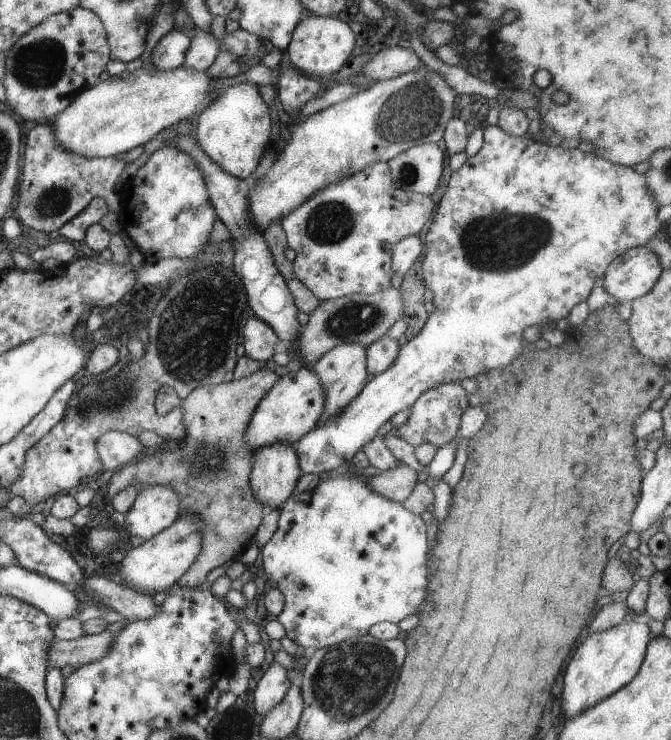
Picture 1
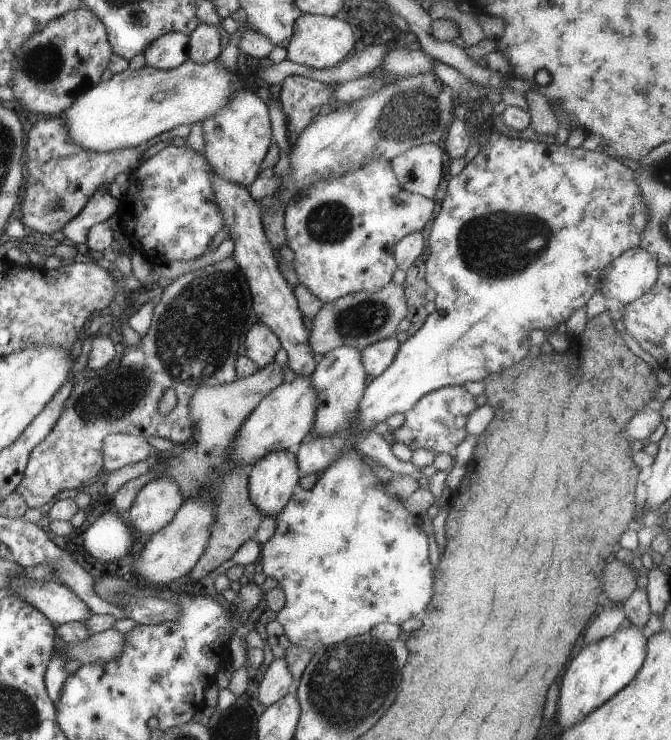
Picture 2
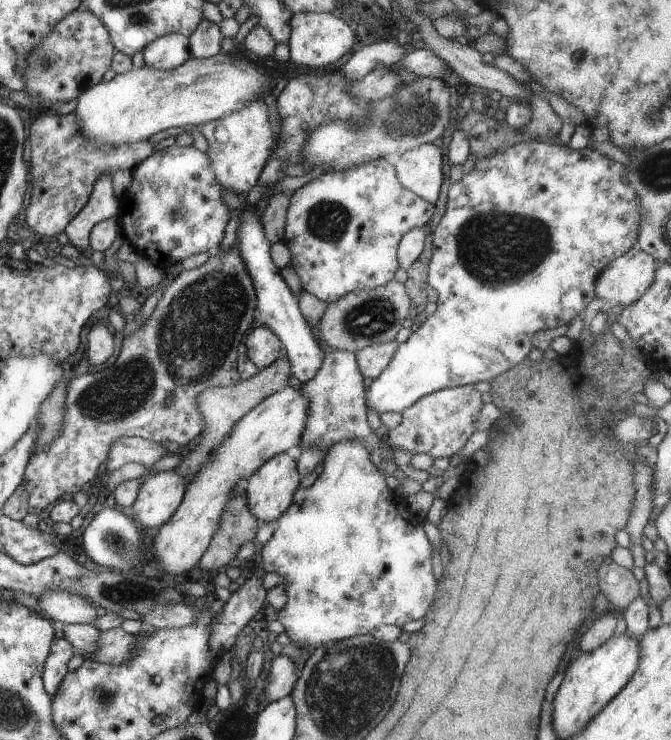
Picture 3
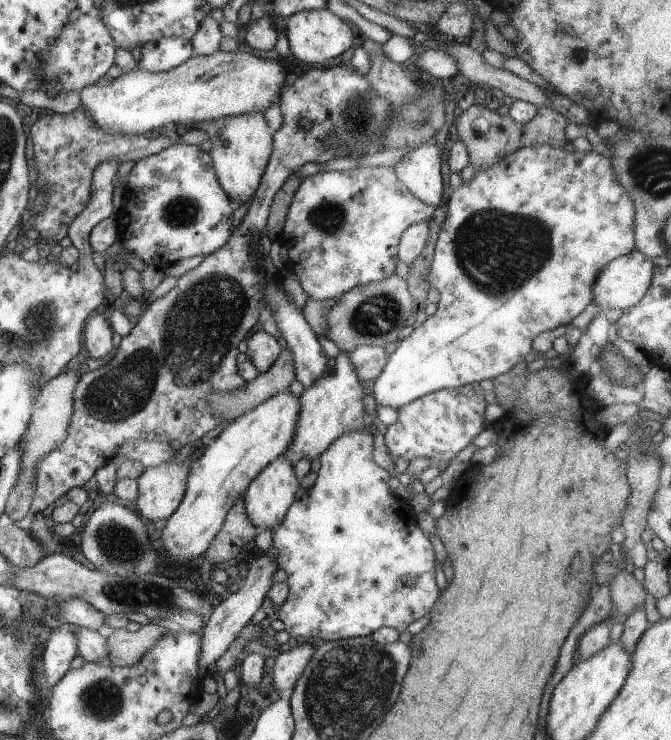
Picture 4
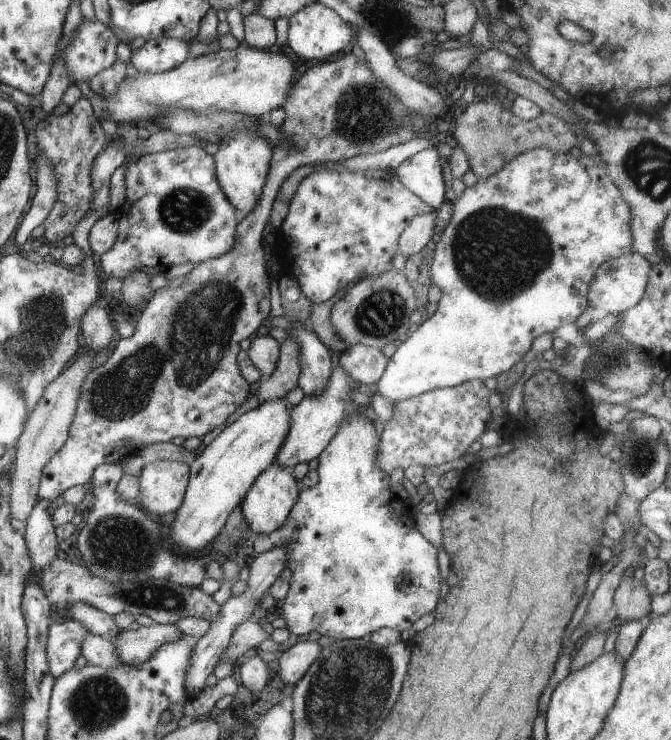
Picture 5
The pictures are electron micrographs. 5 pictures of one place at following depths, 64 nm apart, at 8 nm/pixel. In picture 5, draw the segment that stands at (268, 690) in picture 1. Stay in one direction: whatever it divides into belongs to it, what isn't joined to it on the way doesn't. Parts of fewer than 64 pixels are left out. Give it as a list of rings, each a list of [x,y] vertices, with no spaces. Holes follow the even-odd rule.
[[[315,636],[301,638],[294,645],[282,649],[278,658],[278,676],[285,686],[293,686],[305,674],[306,668],[315,660],[322,647]]]

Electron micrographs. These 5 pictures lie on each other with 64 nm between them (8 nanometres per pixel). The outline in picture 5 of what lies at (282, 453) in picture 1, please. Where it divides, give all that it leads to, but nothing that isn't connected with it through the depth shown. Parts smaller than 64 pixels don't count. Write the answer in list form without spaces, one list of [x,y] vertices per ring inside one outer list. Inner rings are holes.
[[[271,463],[249,487],[240,503],[243,520],[247,523],[248,530],[255,534],[268,535],[273,530],[279,530],[283,526],[291,507],[298,499],[296,480],[289,472],[290,469]]]

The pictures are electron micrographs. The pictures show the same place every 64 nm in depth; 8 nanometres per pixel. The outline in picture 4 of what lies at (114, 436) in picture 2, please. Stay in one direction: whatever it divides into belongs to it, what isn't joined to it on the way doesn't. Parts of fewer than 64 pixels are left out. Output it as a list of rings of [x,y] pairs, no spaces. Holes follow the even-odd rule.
[[[128,440],[119,447],[109,463],[119,466],[124,460],[131,459],[138,460],[144,468],[154,467],[159,463],[167,463],[175,452],[170,443]]]

